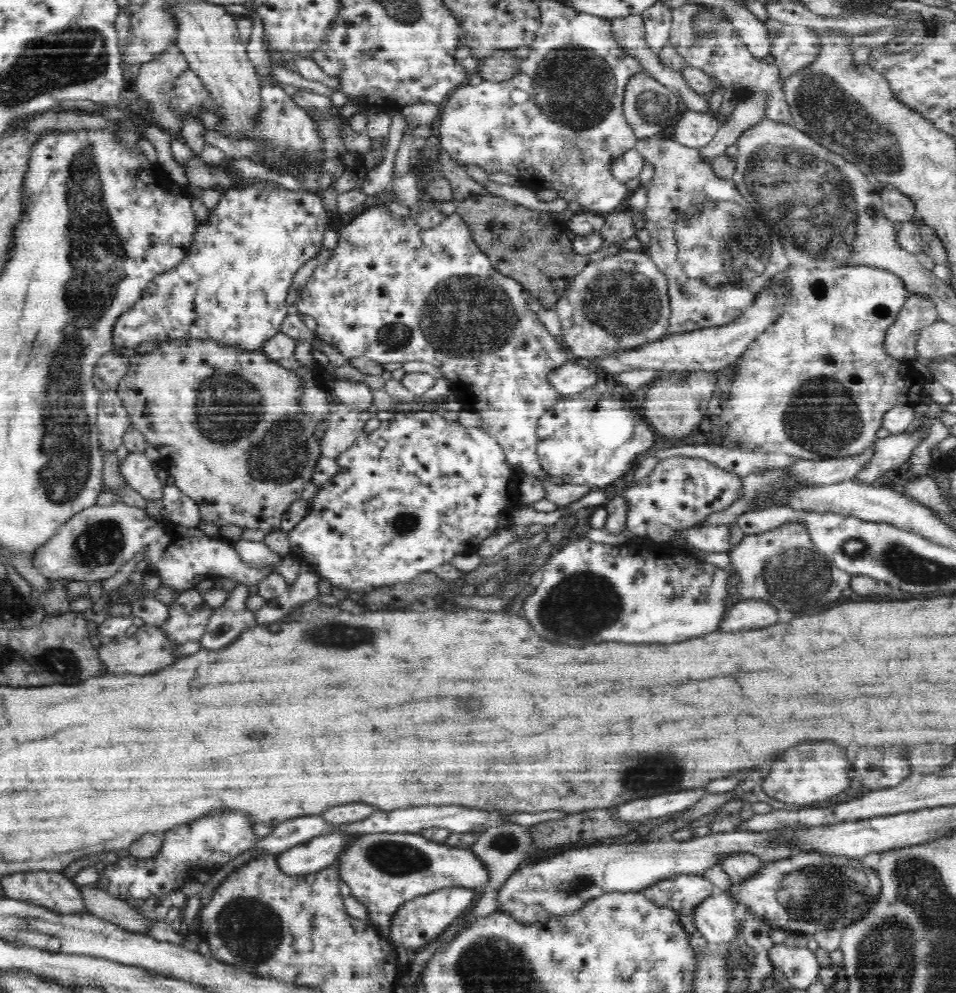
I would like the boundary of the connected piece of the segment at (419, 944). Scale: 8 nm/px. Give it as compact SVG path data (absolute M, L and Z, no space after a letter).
M454 885L450 888L438 889L426 895L416 896L406 904L398 908L391 926L390 943L394 947L405 947L410 952L417 951L428 945L439 934L444 933L464 910L468 910L476 900L474 890Z

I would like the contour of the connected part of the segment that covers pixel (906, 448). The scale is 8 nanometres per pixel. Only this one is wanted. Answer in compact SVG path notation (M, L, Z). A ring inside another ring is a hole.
M914 425L911 430L878 439L870 463L861 469L853 482L872 485L887 472L898 469L911 458L914 448L926 436L926 425Z

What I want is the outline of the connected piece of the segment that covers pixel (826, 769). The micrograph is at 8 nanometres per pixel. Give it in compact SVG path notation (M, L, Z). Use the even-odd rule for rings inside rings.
M798 744L798 748L790 748L790 752L786 752L786 756L782 756L780 760L774 762L774 766L769 768L766 778L762 780L762 789L768 796L782 801L786 804L810 804L816 800L830 800L838 794L842 794L848 786L850 786L850 776L848 772L852 770L852 762L850 758L846 758L844 748L836 746L836 744Z

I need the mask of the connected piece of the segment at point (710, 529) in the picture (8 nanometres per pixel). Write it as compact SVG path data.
M706 525L690 528L684 538L685 544L705 552L730 550L730 528L727 525Z

